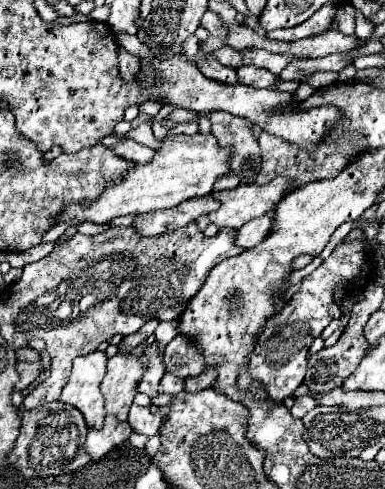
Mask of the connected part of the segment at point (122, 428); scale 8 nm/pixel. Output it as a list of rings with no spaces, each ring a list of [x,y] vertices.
[[[106,416],[106,422],[100,430],[88,428],[86,438],[86,452],[96,460],[102,458],[106,452],[110,452],[114,446],[128,440],[132,434],[132,428],[128,422],[118,422],[116,416]]]

